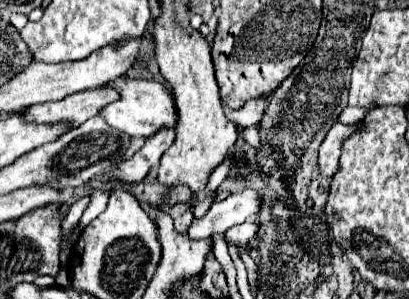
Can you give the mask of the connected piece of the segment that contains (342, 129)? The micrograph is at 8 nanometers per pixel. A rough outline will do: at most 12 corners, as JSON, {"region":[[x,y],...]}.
{"region":[[335,123],[319,149],[321,173],[333,177],[339,169],[345,137],[361,125]]}

